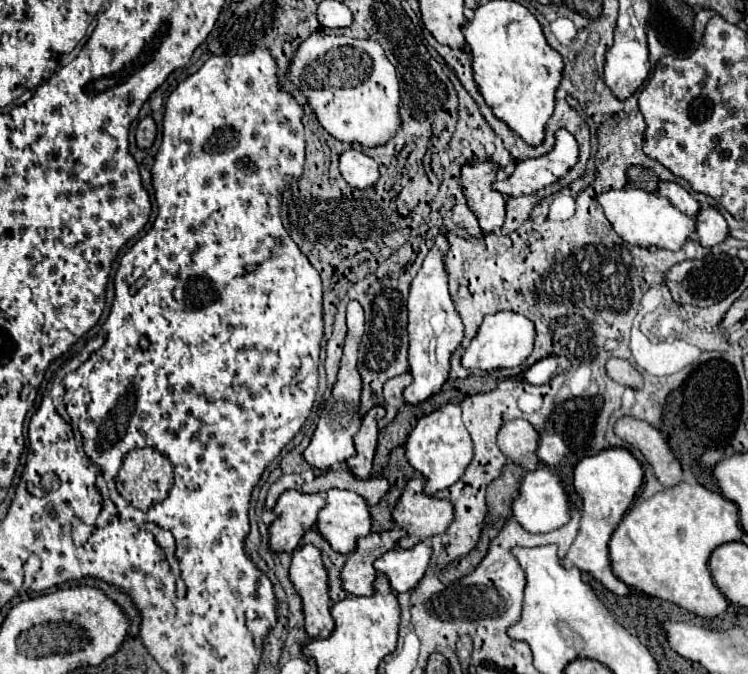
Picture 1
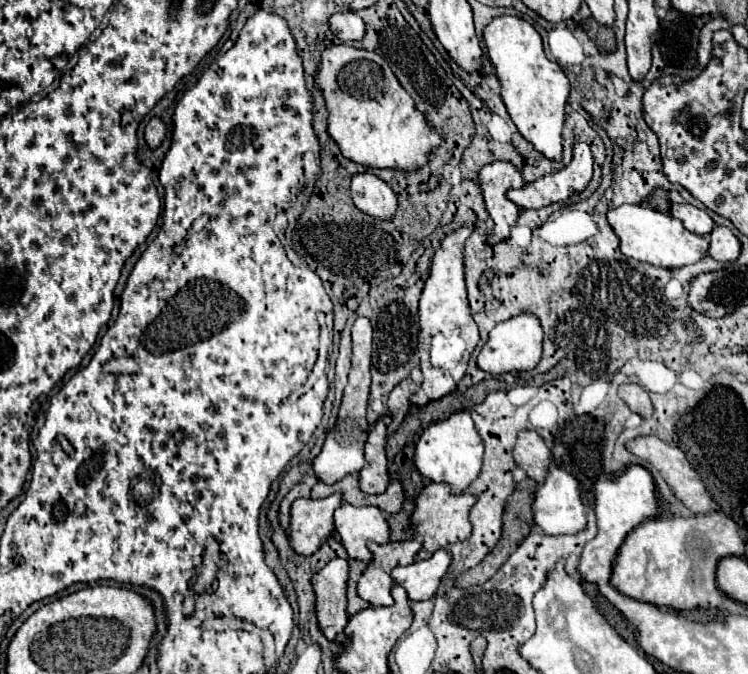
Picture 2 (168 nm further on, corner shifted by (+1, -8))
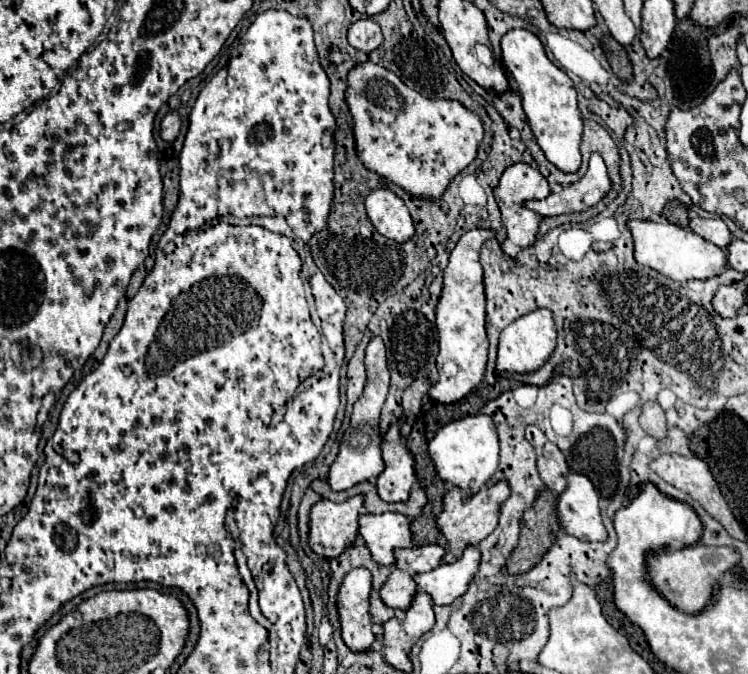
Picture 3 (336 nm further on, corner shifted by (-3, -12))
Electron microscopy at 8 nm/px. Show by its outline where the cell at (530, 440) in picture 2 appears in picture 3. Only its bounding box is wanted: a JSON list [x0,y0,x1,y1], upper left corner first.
[525,426,569,494]

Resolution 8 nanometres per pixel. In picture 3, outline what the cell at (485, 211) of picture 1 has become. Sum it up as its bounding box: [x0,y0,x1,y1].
[495,164,549,258]

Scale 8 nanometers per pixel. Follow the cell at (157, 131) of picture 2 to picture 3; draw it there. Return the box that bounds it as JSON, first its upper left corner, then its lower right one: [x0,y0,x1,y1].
[159,112,181,142]

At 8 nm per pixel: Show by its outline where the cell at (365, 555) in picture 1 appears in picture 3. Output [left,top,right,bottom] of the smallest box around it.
[381,544,445,610]

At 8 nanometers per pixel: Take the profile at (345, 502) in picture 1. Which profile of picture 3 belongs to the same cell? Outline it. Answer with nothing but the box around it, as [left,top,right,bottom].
[359,512,411,566]

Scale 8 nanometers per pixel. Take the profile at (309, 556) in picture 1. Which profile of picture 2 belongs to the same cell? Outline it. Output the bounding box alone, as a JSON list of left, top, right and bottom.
[313,558,349,644]

